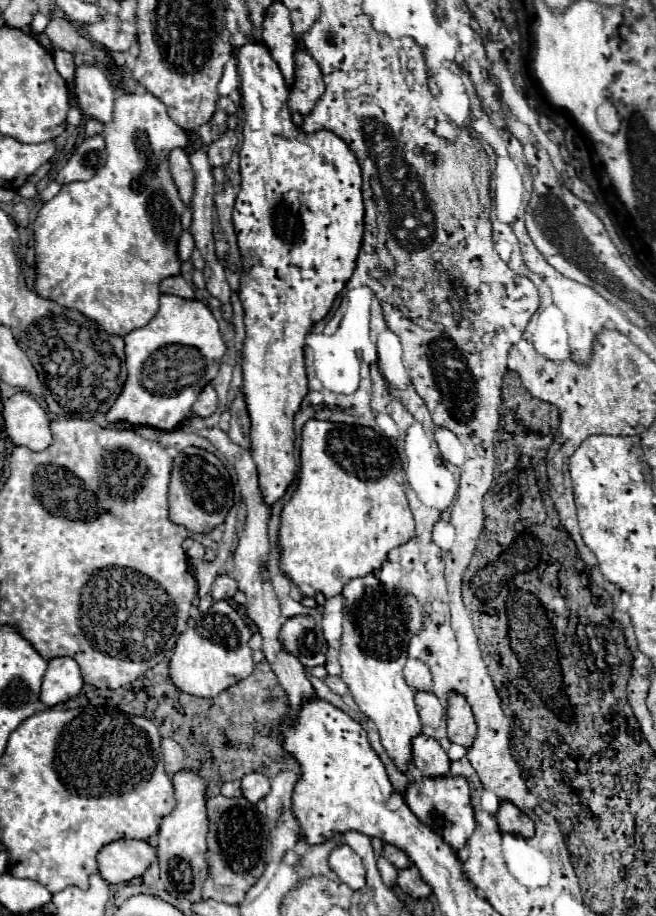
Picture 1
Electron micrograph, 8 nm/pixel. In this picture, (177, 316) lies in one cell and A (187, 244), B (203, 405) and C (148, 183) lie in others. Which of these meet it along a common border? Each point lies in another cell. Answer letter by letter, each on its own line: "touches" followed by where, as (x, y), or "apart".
A: apart
B: touches (198, 396)
C: touches (150, 320)

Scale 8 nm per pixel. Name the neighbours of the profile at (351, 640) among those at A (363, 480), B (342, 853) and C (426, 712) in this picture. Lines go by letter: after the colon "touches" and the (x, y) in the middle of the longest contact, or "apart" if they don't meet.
A: touches (356, 577)
B: apart
C: touches (417, 709)

